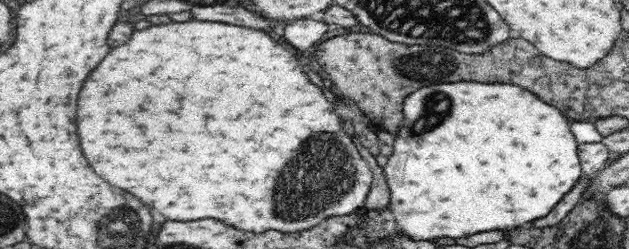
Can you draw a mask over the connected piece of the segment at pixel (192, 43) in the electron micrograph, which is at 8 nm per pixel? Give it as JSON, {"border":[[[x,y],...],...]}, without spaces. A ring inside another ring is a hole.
{"border":[[[184,21],[168,25],[152,25],[148,29],[132,33],[132,37],[108,53],[104,63],[90,73],[88,81],[78,99],[78,135],[82,151],[94,171],[114,187],[120,187],[158,213],[166,215],[172,221],[198,221],[198,219],[222,219],[240,229],[248,231],[268,231],[274,229],[284,233],[310,229],[330,216],[343,216],[364,210],[366,194],[372,185],[372,171],[366,159],[362,157],[350,135],[344,133],[342,121],[334,111],[332,103],[324,93],[310,83],[306,73],[300,69],[298,59],[276,43],[265,29],[250,29],[230,23],[212,23],[212,21]]]}

